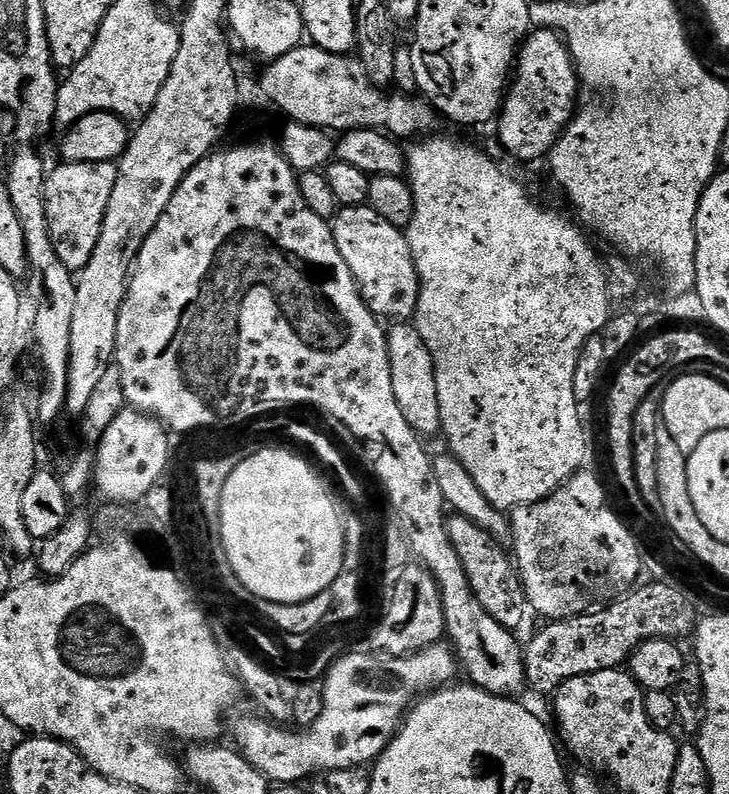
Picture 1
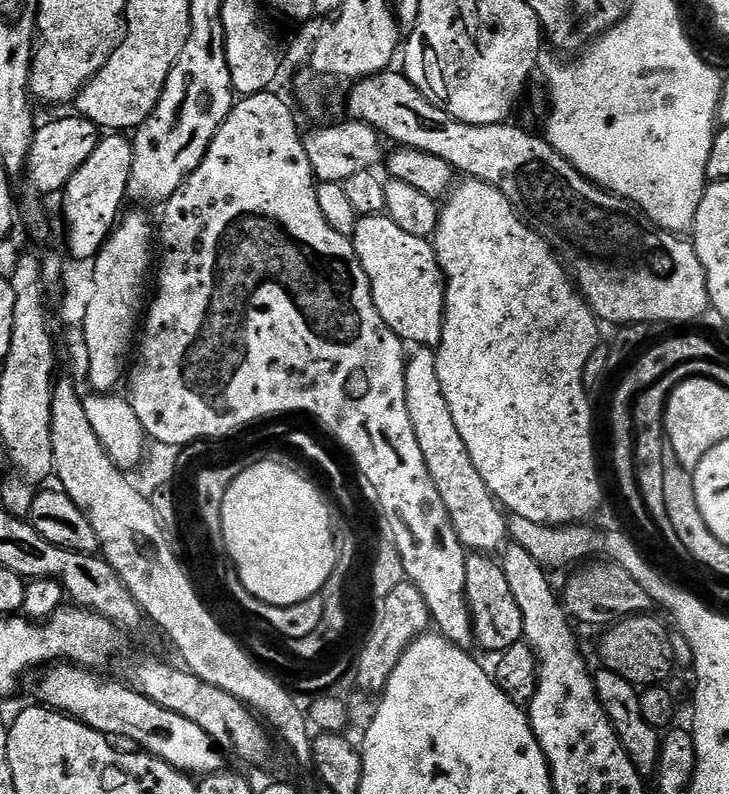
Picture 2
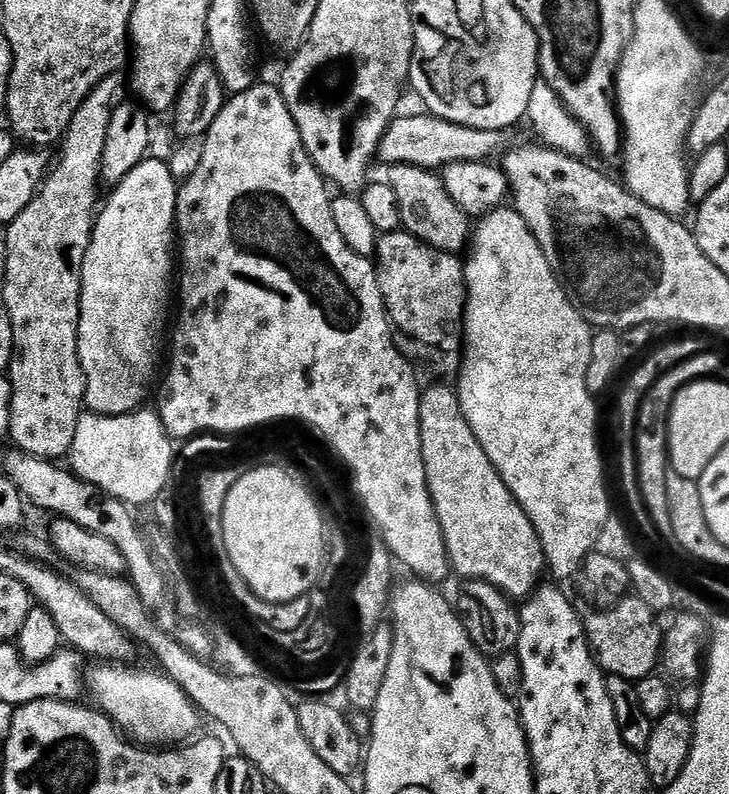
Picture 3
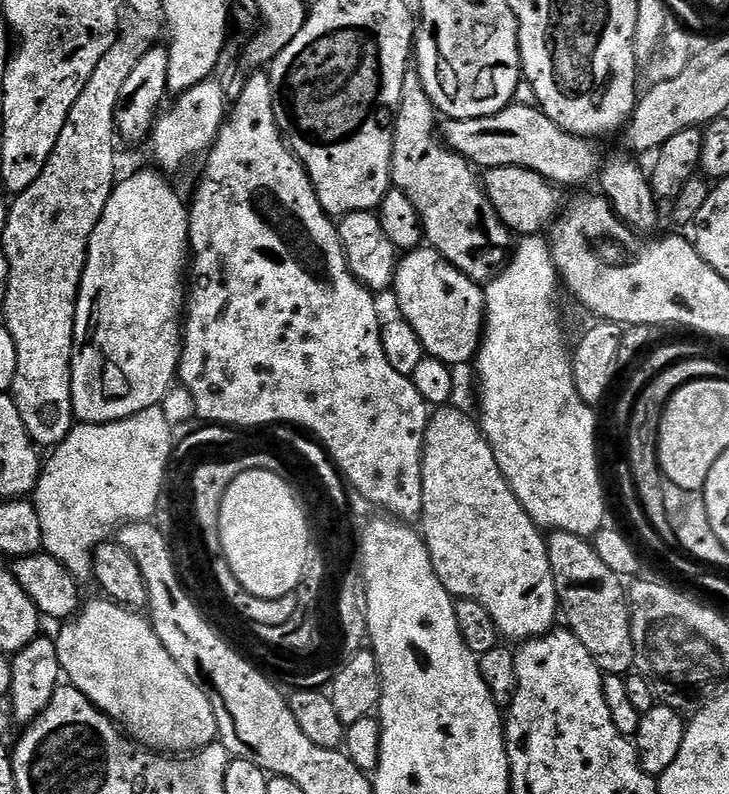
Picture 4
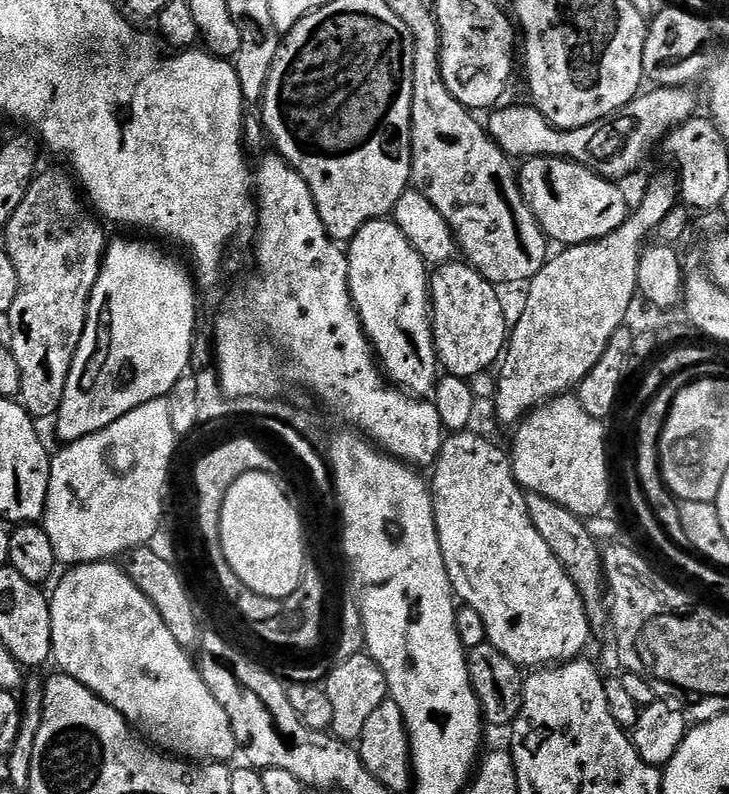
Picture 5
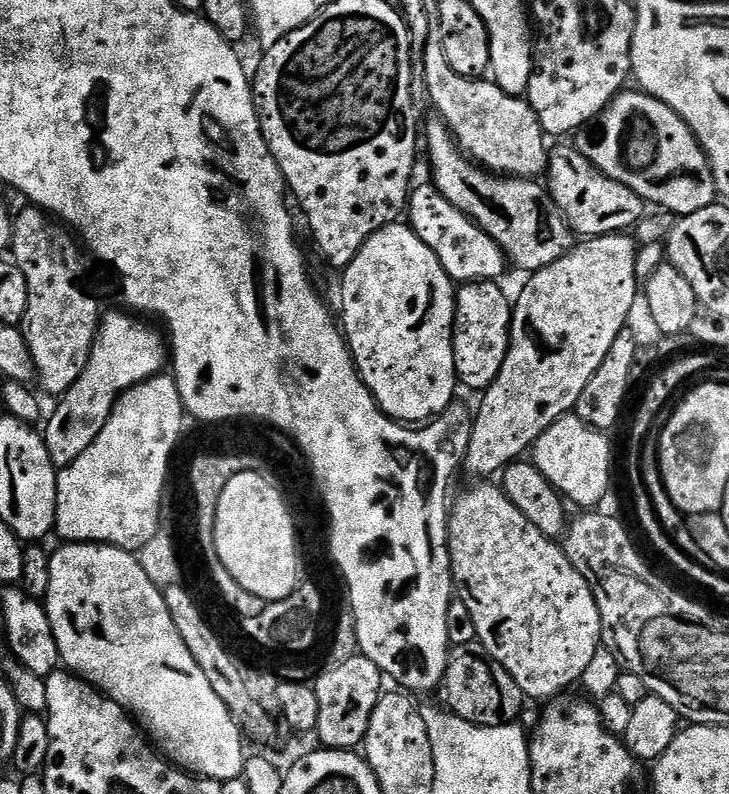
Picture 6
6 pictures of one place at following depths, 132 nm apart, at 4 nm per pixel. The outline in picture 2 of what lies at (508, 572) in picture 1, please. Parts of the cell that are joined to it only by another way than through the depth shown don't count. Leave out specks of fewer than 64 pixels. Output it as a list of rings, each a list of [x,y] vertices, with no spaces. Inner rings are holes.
[[[472,552],[466,558],[466,602],[468,613],[472,615],[472,634],[477,645],[481,644],[488,652],[499,654],[506,651],[514,642],[524,640],[524,623],[522,610],[518,610],[518,602],[514,602],[514,593],[510,591],[510,582],[506,582],[504,565],[499,559],[483,552]]]

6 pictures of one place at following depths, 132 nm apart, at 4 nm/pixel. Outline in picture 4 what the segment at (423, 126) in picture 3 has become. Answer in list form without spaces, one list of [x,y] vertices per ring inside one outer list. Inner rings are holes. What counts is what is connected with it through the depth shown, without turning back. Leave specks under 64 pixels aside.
[[[513,102],[507,108],[498,110],[498,114],[490,114],[486,118],[466,118],[465,120],[445,119],[442,124],[442,135],[445,144],[459,156],[467,158],[469,164],[480,170],[489,168],[525,168],[537,172],[544,180],[551,180],[557,186],[563,184],[584,184],[587,180],[595,181],[602,167],[600,152],[591,139],[575,136],[562,126],[558,126],[549,116],[531,104]]]

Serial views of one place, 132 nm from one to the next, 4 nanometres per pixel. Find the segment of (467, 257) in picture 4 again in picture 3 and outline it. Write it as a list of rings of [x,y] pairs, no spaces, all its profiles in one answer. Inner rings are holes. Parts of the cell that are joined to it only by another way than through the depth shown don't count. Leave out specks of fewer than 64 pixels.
[[[394,164],[387,169],[387,172],[386,183],[394,186],[394,194],[398,197],[400,228],[403,231],[408,232],[414,238],[418,238],[424,244],[443,252],[460,254],[469,247],[474,231],[473,221],[458,206],[458,202],[454,202],[454,198],[450,198],[443,179],[435,171],[419,168],[418,166],[410,166],[409,164]]]

